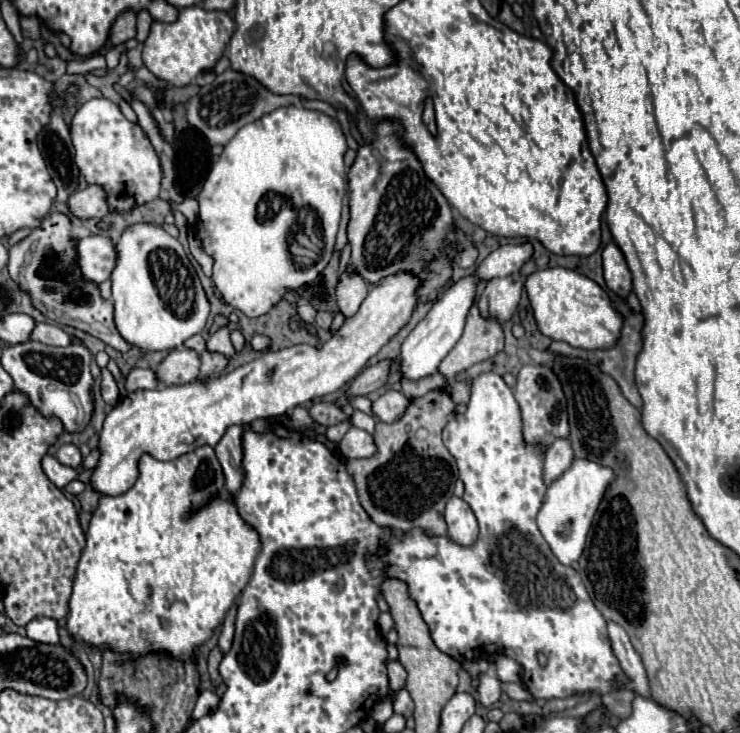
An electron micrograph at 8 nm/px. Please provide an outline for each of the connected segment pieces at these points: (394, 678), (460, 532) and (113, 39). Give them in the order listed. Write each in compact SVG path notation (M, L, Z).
M387 661L387 669L389 669L389 683L393 691L399 691L401 687L405 687L405 669L399 661Z
M451 497L445 509L445 521L449 527L449 537L461 545L473 545L479 535L479 525L473 509L461 499Z
M125 11L117 17L117 21L113 23L113 29L110 32L110 43L112 45L118 45L127 41L127 39L133 39L135 37L135 11Z

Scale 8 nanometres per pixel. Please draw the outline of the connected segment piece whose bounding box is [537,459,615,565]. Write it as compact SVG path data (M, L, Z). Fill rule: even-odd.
M573 459L571 467L547 485L543 505L537 513L537 527L561 563L571 565L581 557L593 515L613 481L615 471L611 467L589 459Z

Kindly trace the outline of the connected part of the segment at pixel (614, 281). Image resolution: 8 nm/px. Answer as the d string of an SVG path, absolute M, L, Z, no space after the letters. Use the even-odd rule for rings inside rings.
M611 241L609 245L605 245L601 257L603 257L603 275L607 287L615 291L619 297L627 297L627 293L631 291L631 271L627 267L625 255Z

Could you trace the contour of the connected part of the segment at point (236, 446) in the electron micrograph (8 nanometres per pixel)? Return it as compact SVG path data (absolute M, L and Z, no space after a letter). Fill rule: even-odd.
M231 425L221 441L215 445L215 455L223 467L225 487L231 495L235 495L237 487L241 487L243 471L241 471L241 425Z

